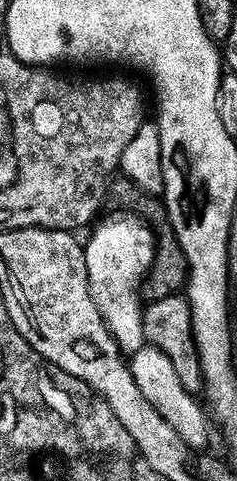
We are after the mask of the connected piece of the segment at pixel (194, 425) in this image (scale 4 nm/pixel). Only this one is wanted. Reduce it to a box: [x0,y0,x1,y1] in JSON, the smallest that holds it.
[128,346,212,450]

